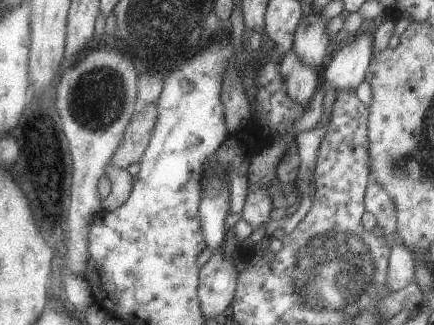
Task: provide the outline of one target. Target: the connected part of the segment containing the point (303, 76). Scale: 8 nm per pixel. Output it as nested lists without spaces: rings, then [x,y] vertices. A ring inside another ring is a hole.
[[[292,47],[283,54],[279,63],[278,69],[280,69],[280,77],[282,77],[288,99],[307,109],[310,99],[318,87],[321,72],[302,63],[298,59],[298,55],[292,51]]]

